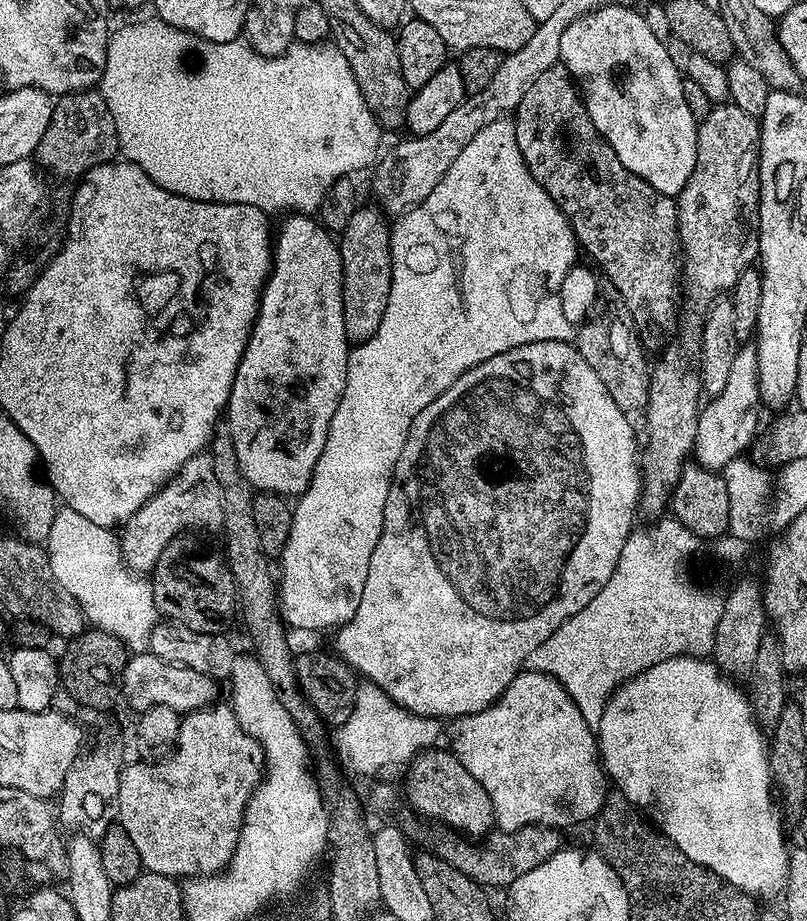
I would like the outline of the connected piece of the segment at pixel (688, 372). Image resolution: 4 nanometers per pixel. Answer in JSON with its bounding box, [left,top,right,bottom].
[639,102,760,518]

